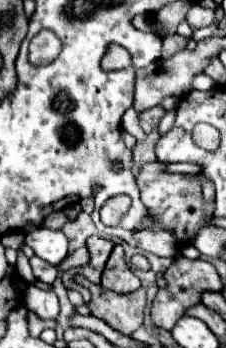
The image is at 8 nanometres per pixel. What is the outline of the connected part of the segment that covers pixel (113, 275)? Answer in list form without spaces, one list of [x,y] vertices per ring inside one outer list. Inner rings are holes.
[[[116,246],[110,254],[110,260],[102,274],[102,286],[106,290],[118,292],[118,294],[128,294],[128,292],[134,292],[140,288],[140,280],[132,274],[130,264],[124,258],[122,246]]]

